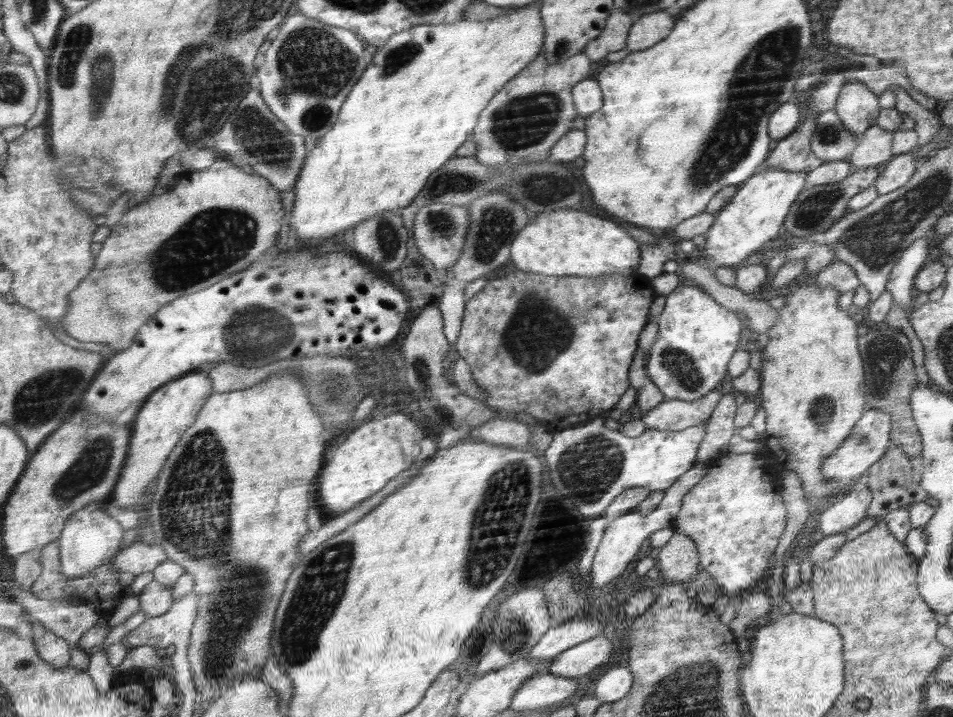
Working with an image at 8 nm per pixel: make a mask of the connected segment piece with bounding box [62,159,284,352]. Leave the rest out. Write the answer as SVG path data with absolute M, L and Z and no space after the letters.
M220 160L220 164L214 164L206 170L200 172L192 172L178 179L178 182L164 194L156 196L152 194L138 205L135 205L122 219L111 228L111 233L102 242L102 250L98 252L100 260L96 260L96 268L92 268L92 276L88 276L88 280L84 280L84 284L80 284L80 288L76 288L76 292L71 292L71 308L64 316L63 330L72 338L76 338L80 342L96 342L105 344L108 351L123 351L131 346L135 336L142 327L156 314L164 305L172 303L172 301L180 299L196 292L201 292L210 288L213 284L219 283L221 280L227 279L244 269L251 267L253 263L262 260L262 254L274 244L276 240L276 232L282 228L282 218L284 218L284 210L282 210L282 200L278 198L278 189L274 188L267 177L255 171L254 173L246 173L240 170L236 164L232 164L232 160Z

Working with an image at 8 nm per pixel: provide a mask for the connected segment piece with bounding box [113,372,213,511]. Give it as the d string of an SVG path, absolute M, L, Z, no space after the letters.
M190 372L188 376L184 376L184 380L172 380L172 384L164 384L164 388L156 392L156 396L148 398L148 402L134 417L136 422L132 421L135 428L131 440L132 454L128 455L123 474L120 475L113 496L120 508L126 509L131 506L131 510L138 511L140 506L146 504L145 487L150 480L158 476L158 470L164 466L168 454L178 444L178 438L196 420L198 412L202 410L202 406L212 394L211 378L202 372Z

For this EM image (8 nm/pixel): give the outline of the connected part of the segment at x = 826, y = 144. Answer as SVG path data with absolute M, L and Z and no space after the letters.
M835 109L820 113L816 119L811 149L825 162L846 160L860 142L844 125Z

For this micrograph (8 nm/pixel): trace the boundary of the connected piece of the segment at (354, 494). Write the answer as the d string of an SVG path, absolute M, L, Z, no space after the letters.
M392 414L380 420L370 418L356 426L336 447L320 475L318 488L328 514L354 509L359 502L380 492L384 485L412 466L424 432L404 414Z

